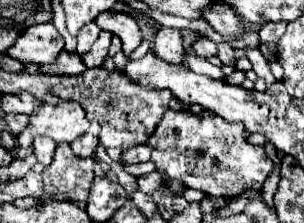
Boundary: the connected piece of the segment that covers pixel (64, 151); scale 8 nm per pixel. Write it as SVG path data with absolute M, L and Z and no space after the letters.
M57 144L55 148L55 156L53 156L53 162L43 170L43 190L47 194L69 194L75 202L79 202L81 206L87 204L87 196L89 196L89 188L91 188L91 182L93 182L93 158L79 158L71 152L71 146L69 144Z

